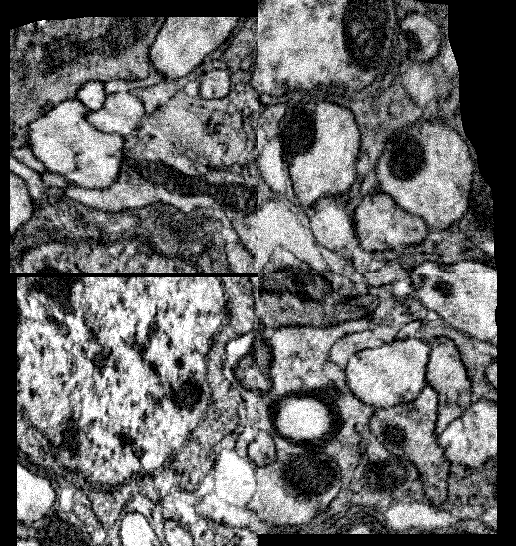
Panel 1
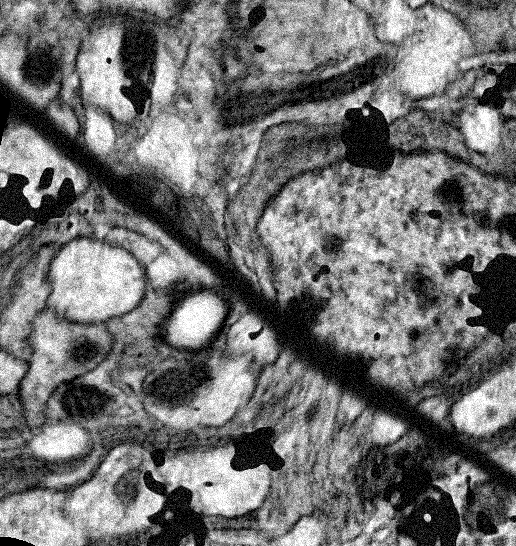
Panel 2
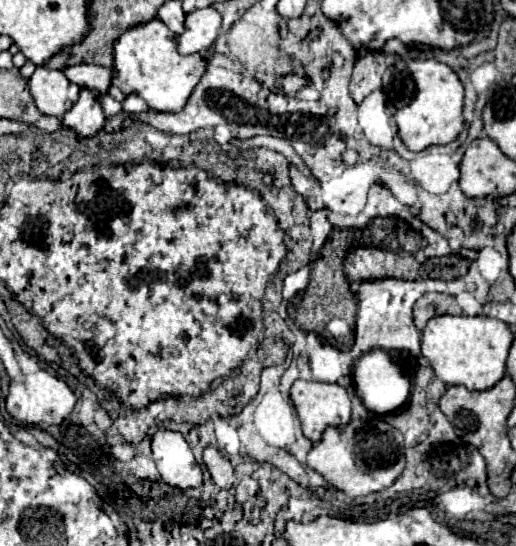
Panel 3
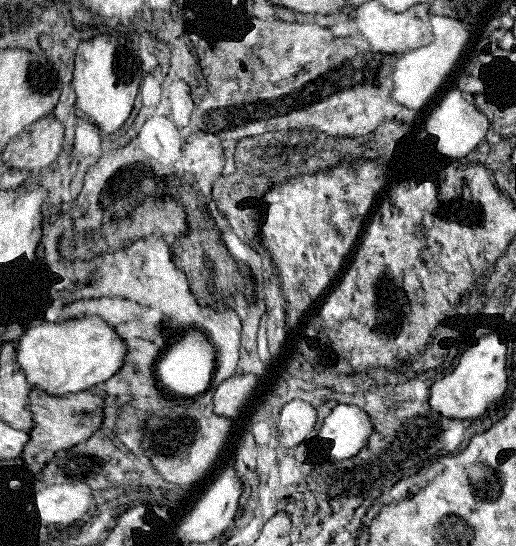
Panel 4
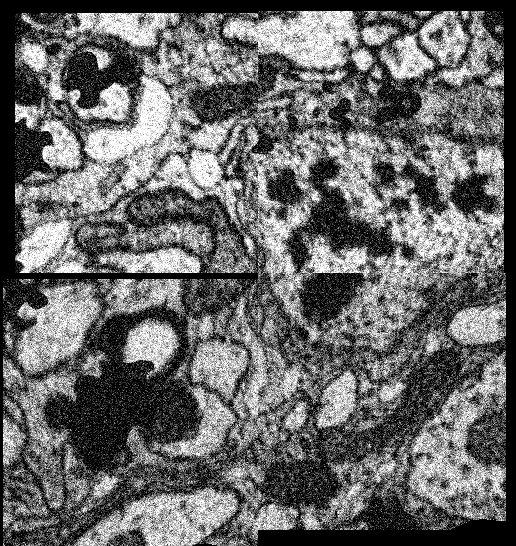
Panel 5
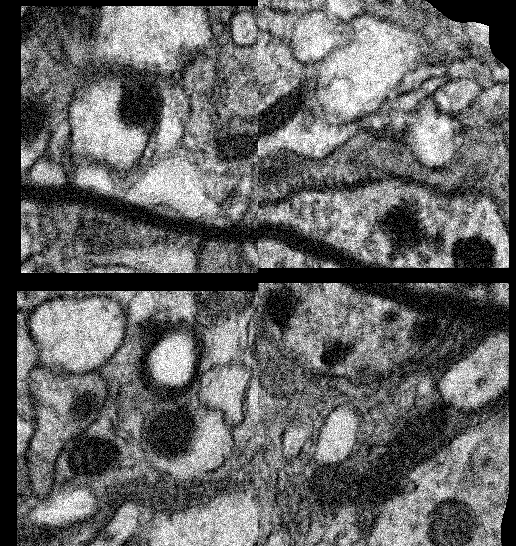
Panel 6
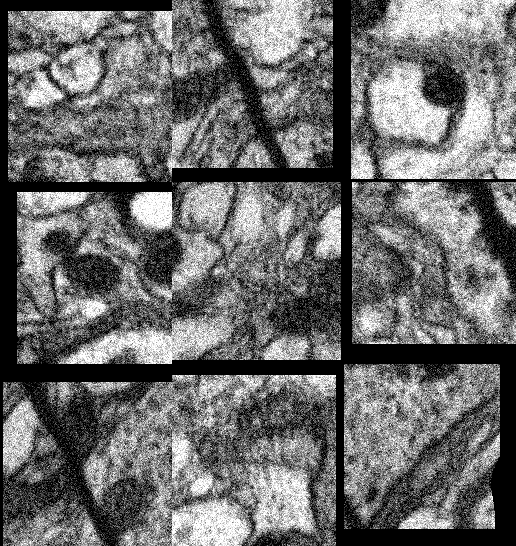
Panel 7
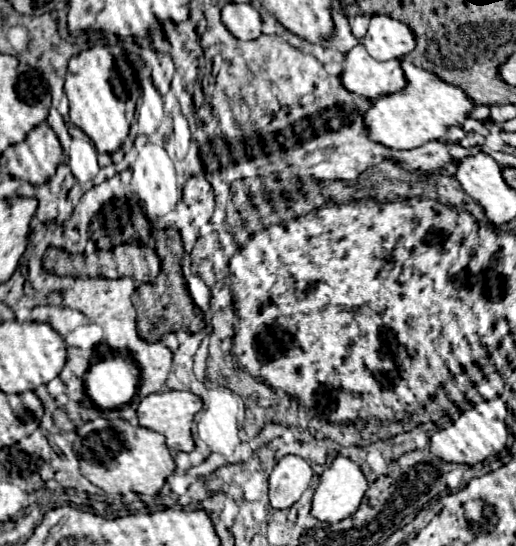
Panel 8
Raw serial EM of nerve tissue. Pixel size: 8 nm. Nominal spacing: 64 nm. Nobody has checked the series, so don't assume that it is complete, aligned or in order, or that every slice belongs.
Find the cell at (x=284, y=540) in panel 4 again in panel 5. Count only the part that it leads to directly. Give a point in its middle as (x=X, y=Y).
(x=273, y=522)

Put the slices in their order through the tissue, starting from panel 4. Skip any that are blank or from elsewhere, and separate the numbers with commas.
4, 8, 2, 6, 1, 3, 7, 5

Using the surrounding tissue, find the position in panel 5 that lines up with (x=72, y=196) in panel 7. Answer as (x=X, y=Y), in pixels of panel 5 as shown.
(x=70, y=340)

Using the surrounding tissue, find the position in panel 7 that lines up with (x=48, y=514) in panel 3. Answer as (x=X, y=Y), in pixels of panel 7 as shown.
(x=112, y=493)

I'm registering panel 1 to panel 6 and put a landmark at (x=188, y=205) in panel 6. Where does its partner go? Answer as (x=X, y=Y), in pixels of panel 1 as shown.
(x=258, y=245)

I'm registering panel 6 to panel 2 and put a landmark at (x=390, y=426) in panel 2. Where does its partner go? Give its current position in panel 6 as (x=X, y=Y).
(x=336, y=450)

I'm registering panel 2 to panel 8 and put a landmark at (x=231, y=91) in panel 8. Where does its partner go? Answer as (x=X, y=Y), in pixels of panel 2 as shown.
(x=282, y=45)

